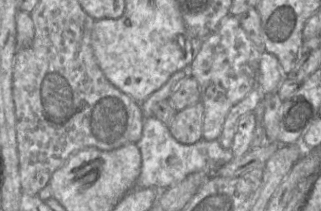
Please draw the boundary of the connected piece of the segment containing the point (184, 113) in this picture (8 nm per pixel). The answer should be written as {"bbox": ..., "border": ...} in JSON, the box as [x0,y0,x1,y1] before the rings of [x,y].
{"bbox":[168,101,204,144],"border":[[[201,101],[177,111],[168,124],[172,136],[183,144],[193,144],[202,139],[204,105]]]}

